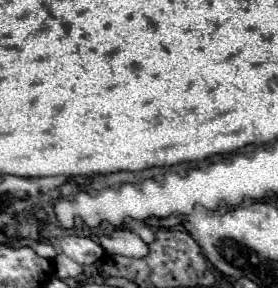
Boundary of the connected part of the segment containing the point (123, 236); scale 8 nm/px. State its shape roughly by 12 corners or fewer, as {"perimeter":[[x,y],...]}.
{"perimeter":[[119,228],[99,236],[107,254],[145,258],[147,244],[135,232]]}

